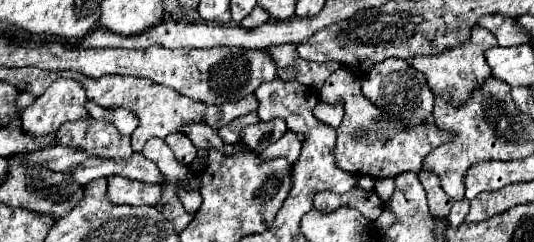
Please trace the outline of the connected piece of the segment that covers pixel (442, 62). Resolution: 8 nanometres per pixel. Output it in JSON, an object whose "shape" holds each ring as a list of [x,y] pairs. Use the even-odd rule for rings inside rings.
{"shape":[[[474,26],[466,46],[462,44],[458,48],[444,50],[442,54],[436,54],[436,56],[418,56],[418,58],[412,58],[410,64],[426,76],[426,82],[428,82],[430,90],[434,92],[434,96],[440,96],[454,106],[462,106],[468,102],[468,98],[476,90],[476,86],[480,86],[480,84],[484,84],[484,80],[492,78],[492,70],[484,56],[484,50],[490,46],[498,46],[494,34],[490,34],[486,28]]]}

